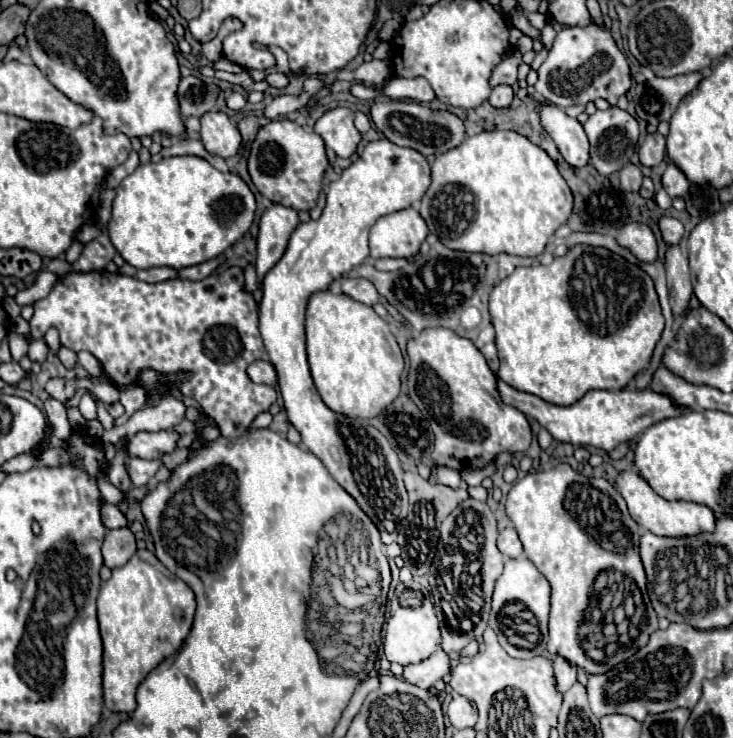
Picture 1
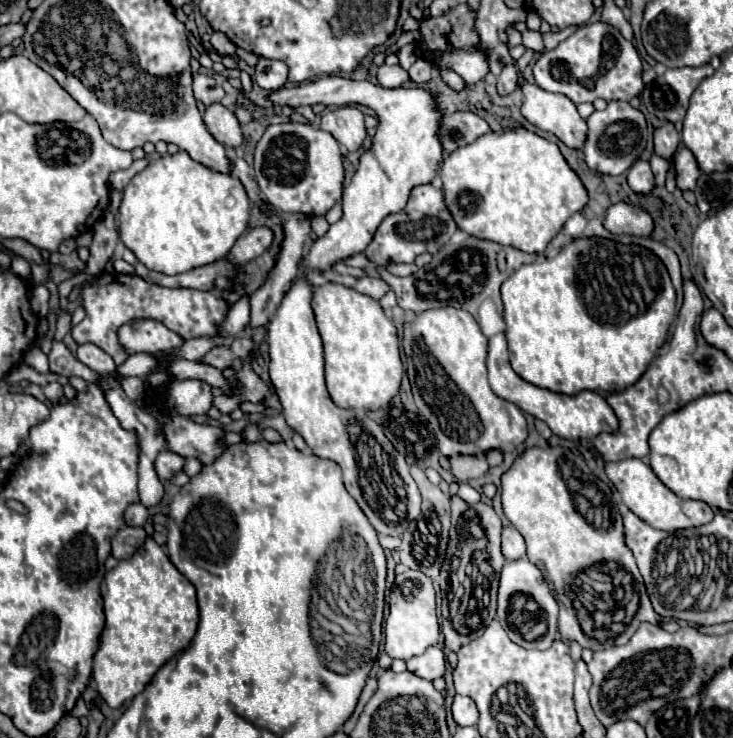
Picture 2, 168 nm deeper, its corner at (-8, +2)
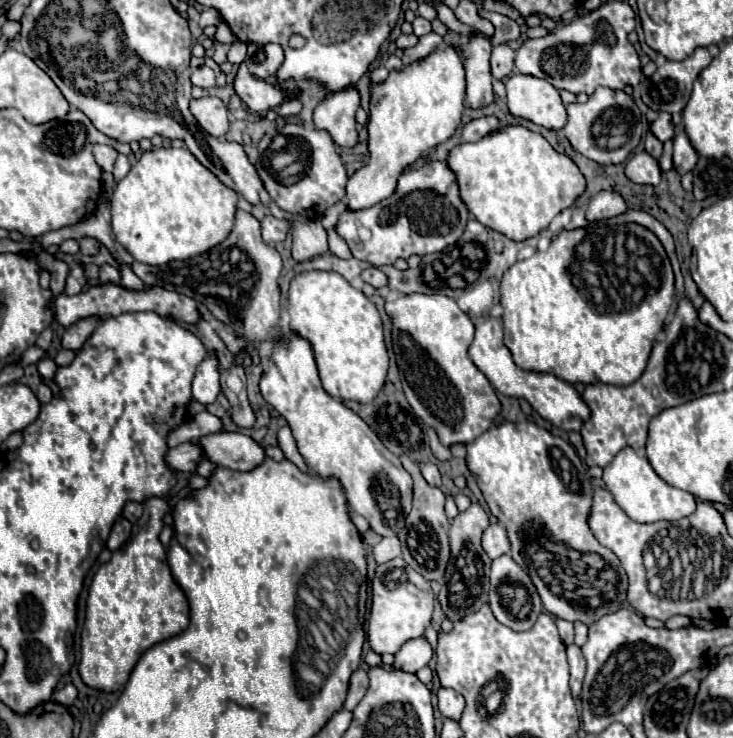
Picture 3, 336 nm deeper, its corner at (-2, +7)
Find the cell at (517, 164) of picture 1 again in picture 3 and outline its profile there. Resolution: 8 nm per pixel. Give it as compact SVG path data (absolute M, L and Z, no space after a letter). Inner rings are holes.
M509 125L475 143L457 145L455 149L451 149L447 163L451 165L451 169L455 169L459 193L463 201L467 201L469 213L485 227L491 227L511 237L513 241L525 241L547 229L551 219L563 209L571 207L575 199L585 191L585 177L581 175L579 167L567 155L557 153L541 133L529 131L521 125Z

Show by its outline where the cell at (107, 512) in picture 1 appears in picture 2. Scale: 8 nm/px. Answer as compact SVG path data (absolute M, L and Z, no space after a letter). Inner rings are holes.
M139 502L131 504L127 510L125 510L125 524L127 526L143 526L145 520L147 520L147 508Z

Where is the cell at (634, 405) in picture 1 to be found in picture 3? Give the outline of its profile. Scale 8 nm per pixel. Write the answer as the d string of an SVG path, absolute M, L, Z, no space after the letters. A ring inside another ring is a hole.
M487 317L481 323L475 323L475 339L467 349L469 359L483 371L489 383L503 395L509 397L523 397L531 403L531 407L549 423L565 431L579 431L579 425L587 421L587 405L579 401L579 393L567 381L551 375L551 373L537 373L525 371L513 363L511 351L503 343L503 321L495 317Z

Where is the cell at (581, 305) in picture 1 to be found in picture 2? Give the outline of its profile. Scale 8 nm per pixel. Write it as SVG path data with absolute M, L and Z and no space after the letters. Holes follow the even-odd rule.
M593 238L593 248L563 248L561 254L553 260L545 260L545 262L533 262L533 264L525 264L521 266L515 274L511 274L503 286L501 286L501 300L503 300L503 320L507 324L505 336L507 336L507 344L509 344L509 360L511 360L511 368L529 384L535 384L539 388L551 390L551 392L559 392L559 394L567 394L567 396L577 396L583 390L593 390L593 392L621 392L627 386L631 386L633 382L637 382L637 378L647 370L649 362L653 360L653 356L657 354L657 350L665 344L673 314L675 314L675 288L669 280L669 274L663 266L663 262L649 250L641 248L641 246L625 246L613 240L605 240L605 238Z

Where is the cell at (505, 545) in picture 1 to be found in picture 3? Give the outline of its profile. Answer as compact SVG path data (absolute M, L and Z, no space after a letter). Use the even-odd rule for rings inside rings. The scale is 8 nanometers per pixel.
M499 523L489 525L489 527L483 531L481 547L483 547L483 551L485 551L491 559L495 559L495 557L501 557L501 555L509 553L507 531L503 529L503 525L499 525Z

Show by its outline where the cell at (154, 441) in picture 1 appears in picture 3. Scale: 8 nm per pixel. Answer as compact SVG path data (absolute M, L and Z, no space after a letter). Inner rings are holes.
M213 433L201 437L203 449L207 449L207 459L235 471L253 471L265 459L265 449L243 433Z

